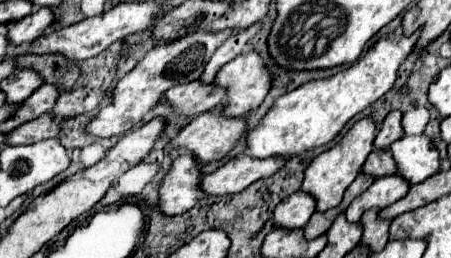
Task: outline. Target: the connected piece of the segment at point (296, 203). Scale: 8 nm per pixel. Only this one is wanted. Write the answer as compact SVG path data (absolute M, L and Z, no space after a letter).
M295 192L285 200L281 200L281 204L273 212L273 220L279 228L295 230L295 228L303 228L313 212L315 212L313 196L305 192Z

